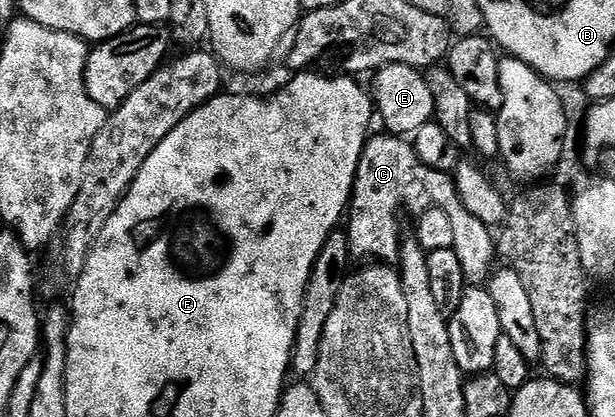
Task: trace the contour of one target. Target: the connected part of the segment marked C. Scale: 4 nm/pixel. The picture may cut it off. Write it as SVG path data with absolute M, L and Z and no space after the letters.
M389 133L371 134L366 141L366 147L362 151L362 156L356 169L356 178L354 178L354 194L348 208L348 222L344 230L350 239L350 253L355 260L362 259L366 261L394 261L398 258L400 250L400 234L394 228L394 202L399 199L406 207L418 207L422 209L427 206L426 195L431 200L433 206L443 210L450 215L452 219L453 232L455 234L455 243L453 245L455 253L460 257L462 268L466 274L466 282L470 285L482 285L490 278L491 271L495 270L496 262L496 235L491 228L484 225L484 221L476 221L468 209L460 201L456 193L456 185L453 178L445 171L428 169L420 157L416 157L416 149L409 138L400 135L391 135Z

